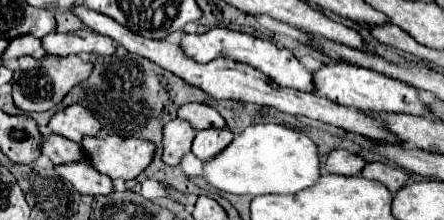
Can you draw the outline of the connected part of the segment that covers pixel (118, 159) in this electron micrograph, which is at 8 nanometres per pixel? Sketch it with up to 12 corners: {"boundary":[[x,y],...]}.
{"boundary":[[84,136],[90,166],[112,180],[136,178],[154,154],[140,138]]}

